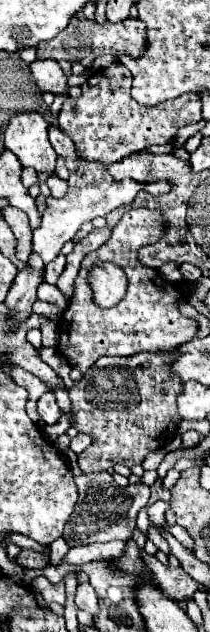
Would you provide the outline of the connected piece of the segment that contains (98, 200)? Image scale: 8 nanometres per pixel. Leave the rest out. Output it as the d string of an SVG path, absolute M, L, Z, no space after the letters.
M78 159L78 171L74 171L68 179L68 193L60 199L48 197L46 211L42 215L42 225L34 231L34 251L42 257L44 263L50 263L52 259L58 257L60 249L64 247L66 241L72 241L76 231L84 221L92 221L94 217L106 217L110 211L122 205L130 205L134 197L140 191L146 191L150 195L164 195L168 193L170 183L168 181L154 181L154 183L138 183L132 179L124 181L114 181L108 173L108 169L100 163L88 163Z

